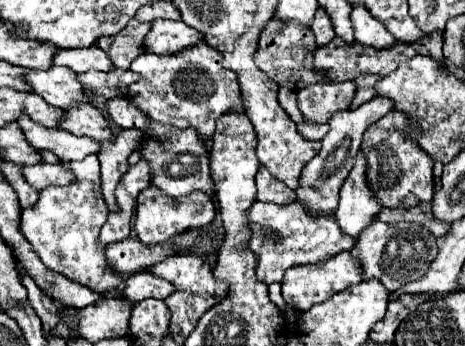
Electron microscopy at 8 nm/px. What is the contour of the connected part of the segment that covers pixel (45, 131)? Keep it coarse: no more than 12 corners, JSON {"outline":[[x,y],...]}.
{"outline":[[28,116],[18,124],[36,150],[50,150],[62,162],[96,154],[100,144],[46,128]]}

